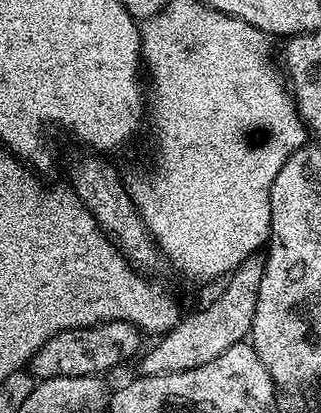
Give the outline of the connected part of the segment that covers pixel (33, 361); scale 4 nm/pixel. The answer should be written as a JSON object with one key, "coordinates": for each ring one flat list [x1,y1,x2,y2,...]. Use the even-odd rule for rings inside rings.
{"coordinates":[[97,322,95,326,77,326,71,330,61,330,53,334,31,356,28,370,38,380,102,376,105,375,105,370,114,370,117,366,124,365,129,358,137,359,143,349,142,341,142,331,130,322]]}

